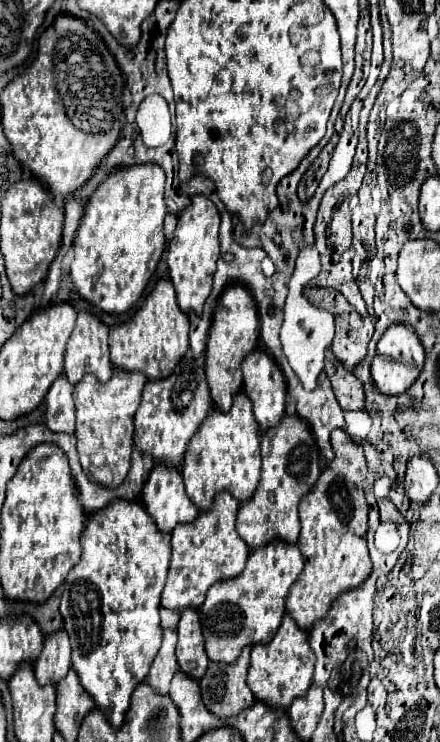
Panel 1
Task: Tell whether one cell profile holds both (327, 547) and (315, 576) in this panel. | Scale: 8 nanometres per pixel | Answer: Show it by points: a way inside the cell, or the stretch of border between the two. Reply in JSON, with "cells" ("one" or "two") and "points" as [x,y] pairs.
{"cells":"one","points":[[326,572]]}

